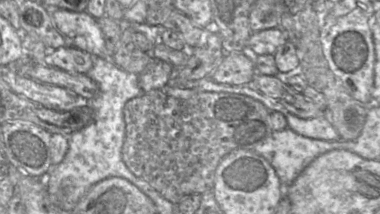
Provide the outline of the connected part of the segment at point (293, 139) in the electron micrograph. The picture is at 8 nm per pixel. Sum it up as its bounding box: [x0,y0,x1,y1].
[253,128,351,188]

